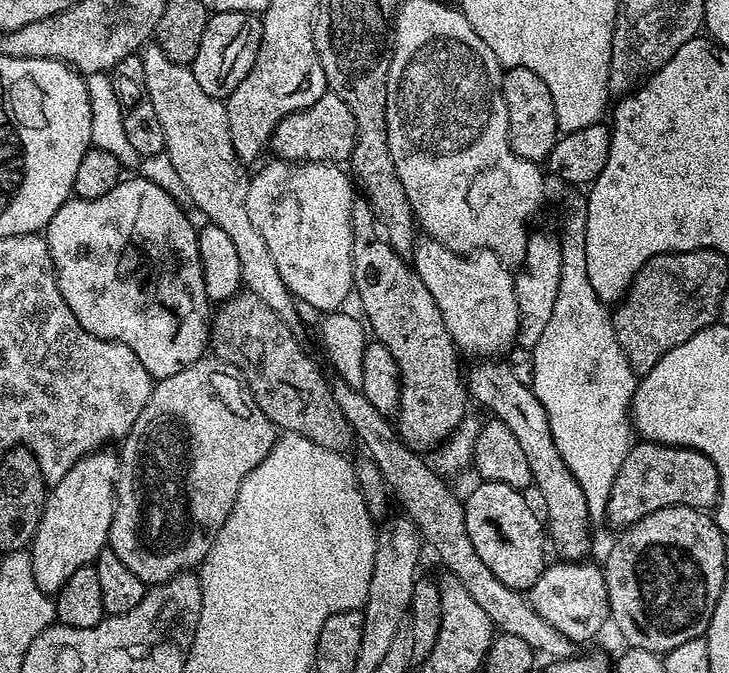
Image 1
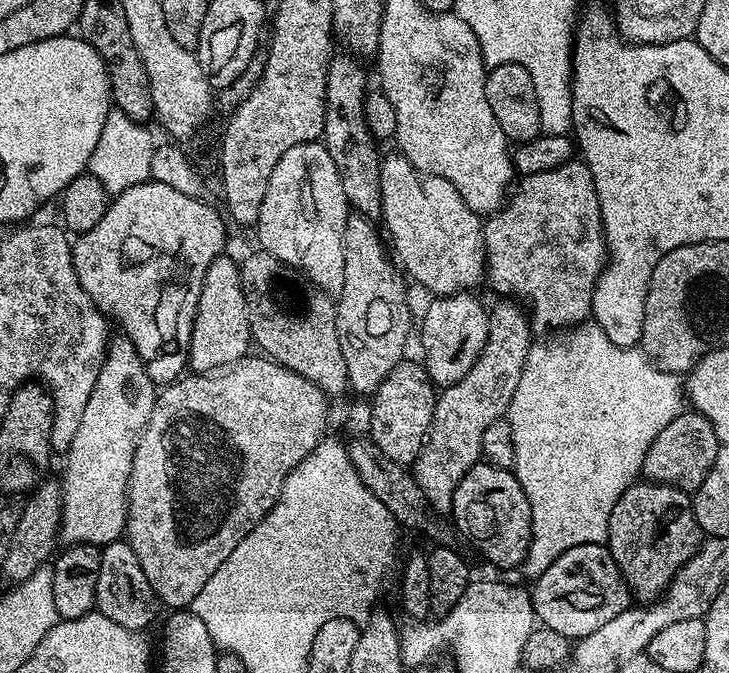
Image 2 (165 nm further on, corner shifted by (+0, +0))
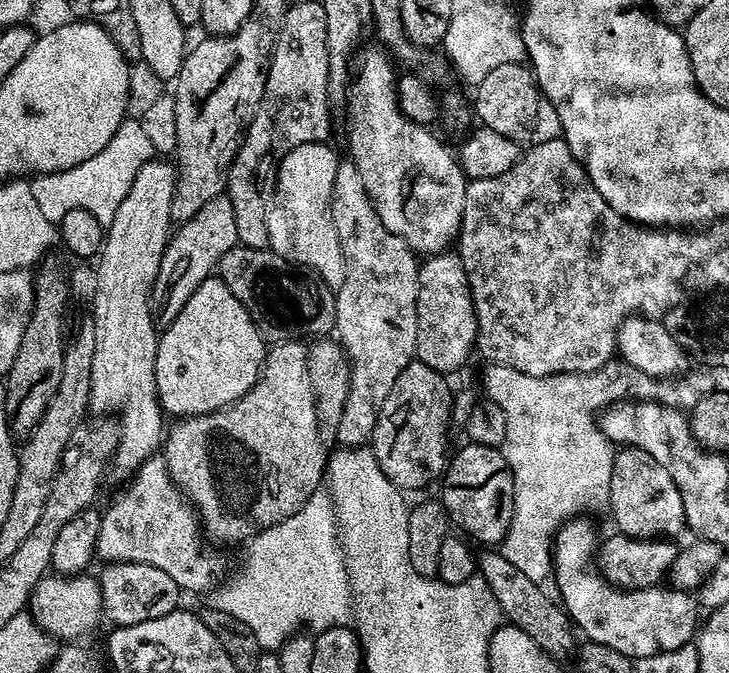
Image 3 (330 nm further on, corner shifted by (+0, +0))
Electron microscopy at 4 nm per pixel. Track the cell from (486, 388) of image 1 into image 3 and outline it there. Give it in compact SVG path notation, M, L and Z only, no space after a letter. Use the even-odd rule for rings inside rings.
M445 250L425 255L418 264L418 342L416 359L445 374L460 368L476 347L476 311L459 255Z

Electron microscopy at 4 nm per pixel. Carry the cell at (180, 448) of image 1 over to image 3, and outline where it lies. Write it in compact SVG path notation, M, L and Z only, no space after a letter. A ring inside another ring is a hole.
M305 338L302 340L281 340L273 343L265 351L264 367L260 369L260 377L256 380L256 385L242 398L238 398L233 404L227 404L224 408L218 409L210 414L201 416L186 416L175 421L176 424L167 429L162 440L162 455L170 478L188 503L196 509L197 516L200 517L200 527L209 541L220 544L236 544L247 542L252 537L257 536L262 530L290 518L318 490L320 480L324 477L324 471L328 465L328 457L332 455L337 447L336 435L338 434L338 422L342 418L342 410L346 406L346 394L350 390L350 374L348 373L348 357L344 355L343 348L332 338Z

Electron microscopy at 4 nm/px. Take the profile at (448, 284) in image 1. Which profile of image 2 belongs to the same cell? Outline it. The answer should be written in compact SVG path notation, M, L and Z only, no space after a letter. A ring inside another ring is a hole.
M393 154L385 155L380 161L380 181L382 224L390 244L392 239L395 259L409 277L412 275L433 297L476 290L479 284L485 283L481 217L466 206L462 194L458 194L449 180L418 174L407 158Z

